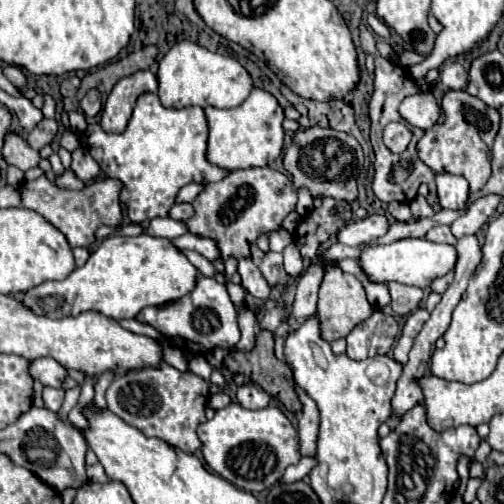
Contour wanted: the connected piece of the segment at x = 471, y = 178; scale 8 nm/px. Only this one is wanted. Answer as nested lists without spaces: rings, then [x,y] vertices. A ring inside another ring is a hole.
[[[448,91],[442,99],[442,111],[446,115],[444,123],[430,127],[418,141],[418,155],[432,171],[450,171],[468,179],[470,193],[480,191],[490,177],[492,141],[500,127],[500,115],[496,109],[484,105],[478,97],[468,93]]]

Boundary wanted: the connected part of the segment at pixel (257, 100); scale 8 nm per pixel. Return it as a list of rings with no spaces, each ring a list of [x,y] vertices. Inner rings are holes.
[[[252,89],[248,99],[234,107],[234,109],[218,109],[206,107],[206,119],[210,127],[208,139],[208,161],[234,171],[234,169],[250,169],[250,167],[264,167],[280,157],[284,147],[284,109],[276,101],[276,97],[262,89]]]

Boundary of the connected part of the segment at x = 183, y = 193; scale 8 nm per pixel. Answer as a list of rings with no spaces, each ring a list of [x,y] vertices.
[[[188,183],[184,189],[180,189],[176,201],[178,201],[178,203],[192,203],[202,189],[204,189],[202,183]]]

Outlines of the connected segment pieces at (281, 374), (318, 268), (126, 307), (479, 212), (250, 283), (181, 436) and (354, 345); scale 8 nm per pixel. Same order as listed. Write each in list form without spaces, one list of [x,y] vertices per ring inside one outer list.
[[[262,329],[258,331],[256,335],[256,347],[248,353],[242,353],[242,351],[230,351],[230,355],[224,359],[224,367],[232,373],[240,373],[240,375],[246,375],[248,379],[252,379],[254,383],[258,383],[266,393],[270,393],[272,397],[278,397],[284,407],[292,413],[298,413],[302,409],[302,403],[296,395],[296,389],[294,389],[294,377],[292,377],[292,369],[288,369],[288,365],[284,365],[284,361],[278,361],[276,355],[274,355],[274,347],[272,347],[272,333]]]
[[[334,243],[330,245],[322,255],[318,255],[316,259],[312,259],[312,263],[308,265],[308,269],[304,271],[298,289],[296,289],[296,299],[292,305],[292,313],[288,317],[288,327],[292,329],[292,325],[300,325],[300,321],[304,321],[304,317],[312,317],[312,313],[316,313],[316,301],[318,301],[318,289],[322,283],[322,277],[328,269],[332,269],[338,261],[350,257],[350,259],[360,259],[360,253],[366,249],[364,247],[348,247],[342,243]]]
[[[146,233],[130,241],[126,237],[108,237],[92,251],[86,265],[74,269],[66,279],[46,281],[26,291],[24,305],[36,315],[50,319],[98,311],[120,321],[136,317],[142,307],[164,305],[184,297],[196,287],[196,277],[198,269],[170,239],[150,237]]]
[[[492,195],[492,197],[480,197],[476,203],[472,203],[472,207],[468,209],[466,215],[458,217],[452,225],[450,231],[456,239],[460,239],[462,235],[474,235],[486,221],[488,217],[496,211],[500,203],[500,197]]]
[[[242,257],[238,263],[238,273],[242,277],[242,287],[256,299],[266,301],[270,295],[270,285],[266,283],[266,279],[262,277],[260,269],[254,265],[254,261],[250,257]]]
[[[160,361],[158,367],[144,367],[116,375],[106,391],[108,409],[112,409],[112,413],[122,417],[128,425],[138,427],[146,437],[160,437],[184,453],[194,453],[202,447],[196,429],[206,421],[204,411],[208,397],[208,383],[202,377],[188,371],[182,373],[164,361]]]
[[[376,309],[372,317],[368,317],[350,331],[350,335],[346,337],[348,341],[346,353],[356,361],[374,355],[386,355],[392,349],[396,335],[398,335],[396,319],[384,313],[382,309]]]

